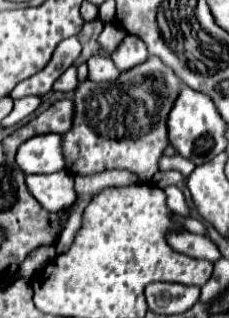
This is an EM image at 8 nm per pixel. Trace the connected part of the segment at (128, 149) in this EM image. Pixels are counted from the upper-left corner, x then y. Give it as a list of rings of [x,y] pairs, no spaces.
[[[149,57],[145,63],[123,71],[115,81],[81,81],[73,99],[73,125],[61,135],[65,169],[71,175],[125,169],[137,173],[143,181],[151,181],[159,171],[163,151],[169,147],[167,117],[181,85],[183,81],[159,57]]]

